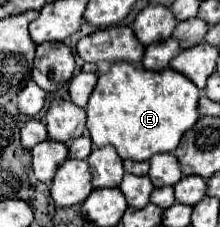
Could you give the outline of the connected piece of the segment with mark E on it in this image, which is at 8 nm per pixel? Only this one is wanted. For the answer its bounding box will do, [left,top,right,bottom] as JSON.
[87,61,199,161]

